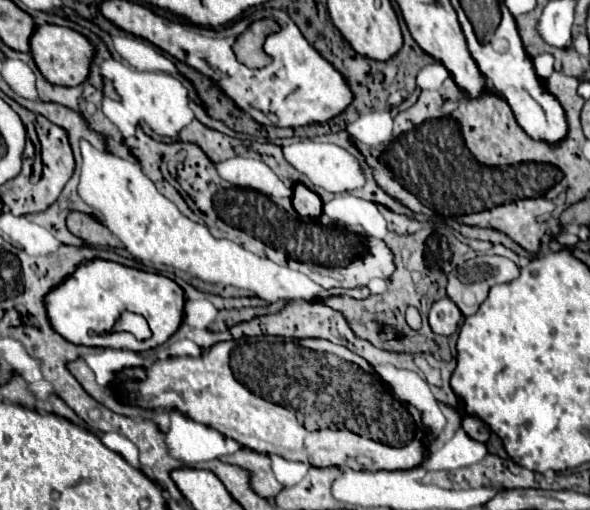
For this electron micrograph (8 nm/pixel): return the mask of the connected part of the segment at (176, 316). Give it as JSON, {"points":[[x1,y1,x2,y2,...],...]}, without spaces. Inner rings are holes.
{"points":[[92,260,80,264,76,272,58,288,46,296,46,310,54,330,72,344,84,346,104,346,104,348,122,348,132,352,146,352,164,344,182,324,184,316,184,290,170,278,134,270,108,260],[122,312,138,312,146,318,152,338,138,342,134,336,124,332,114,332,114,324]]}

